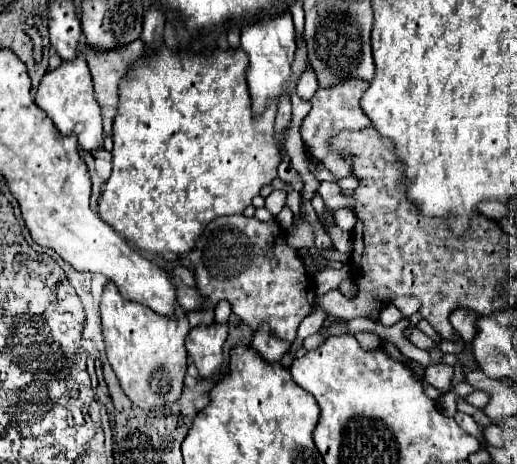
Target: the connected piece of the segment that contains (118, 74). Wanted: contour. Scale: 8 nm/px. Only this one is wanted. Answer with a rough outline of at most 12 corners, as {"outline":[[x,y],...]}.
{"outline":[[143,40],[119,50],[81,42],[97,102],[117,106],[119,80],[145,54]]}

